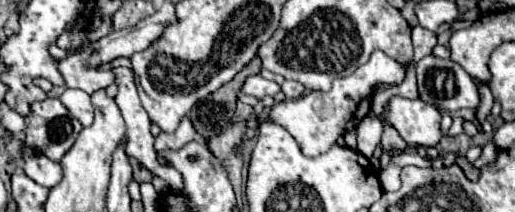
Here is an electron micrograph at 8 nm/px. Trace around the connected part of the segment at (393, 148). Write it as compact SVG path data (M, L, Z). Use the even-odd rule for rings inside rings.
M384 125L384 133L382 133L382 155L380 155L380 169L386 169L388 163L390 163L390 157L394 153L400 153L404 151L408 145L404 143L404 139L400 139L400 135L396 135L396 129Z

